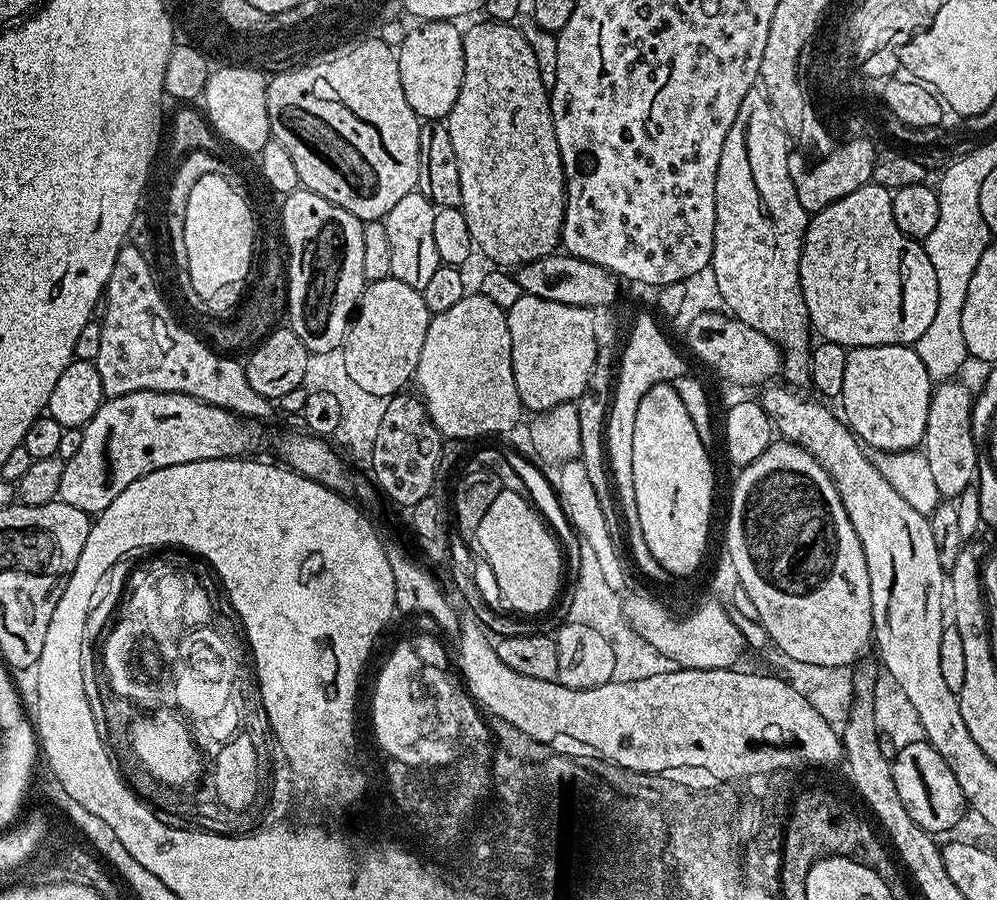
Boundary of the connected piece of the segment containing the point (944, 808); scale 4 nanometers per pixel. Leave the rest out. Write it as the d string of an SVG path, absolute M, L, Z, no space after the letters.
M927 742L906 745L896 760L894 756L891 766L898 798L913 822L929 834L951 833L959 822L966 801L947 762L932 749L932 745Z

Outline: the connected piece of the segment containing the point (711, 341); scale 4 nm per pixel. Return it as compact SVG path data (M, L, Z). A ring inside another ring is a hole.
M700 312L688 324L688 344L708 368L732 384L767 385L782 372L782 353L774 340L743 324L731 314ZM724 315L724 316L723 316ZM768 380L768 381L767 381Z

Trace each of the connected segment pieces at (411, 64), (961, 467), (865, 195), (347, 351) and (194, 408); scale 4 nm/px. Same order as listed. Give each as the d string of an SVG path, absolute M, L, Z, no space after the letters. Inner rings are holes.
M429 20L421 23L418 26L421 28L413 27L409 31L404 43L398 49L402 90L406 94L406 102L410 102L410 106L416 111L421 121L443 121L458 98L458 90L462 86L464 77L464 38L461 29L456 29L456 26L455 23L442 20Z
M953 378L935 385L926 414L922 451L930 466L930 474L934 474L934 486L938 486L942 494L959 494L973 487L977 479L978 445L971 430L973 401L973 389L966 387L959 379Z
M866 183L854 194L838 198L808 221L804 248L800 251L800 285L811 327L821 341L829 340L845 350L887 344L915 345L938 310L938 278L923 243L911 240L894 222L892 192Z
M388 277L369 281L357 305L357 311L348 332L344 337L342 351L346 358L346 370L350 378L362 390L369 391L384 399L397 395L407 381L415 377L418 358L421 357L422 346L425 345L426 330L429 328L432 313L426 306L423 293L400 279Z
M138 390L121 396L109 396L83 427L82 446L66 461L59 499L89 514L99 514L130 486L154 470L199 460L226 460L252 454L260 444L260 428L255 419L237 416L220 404L208 404L181 392Z

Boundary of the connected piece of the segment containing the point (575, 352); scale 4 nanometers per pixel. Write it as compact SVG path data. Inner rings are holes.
M523 295L507 310L512 343L512 369L518 398L529 413L579 401L589 391L596 364L593 313L587 308Z

